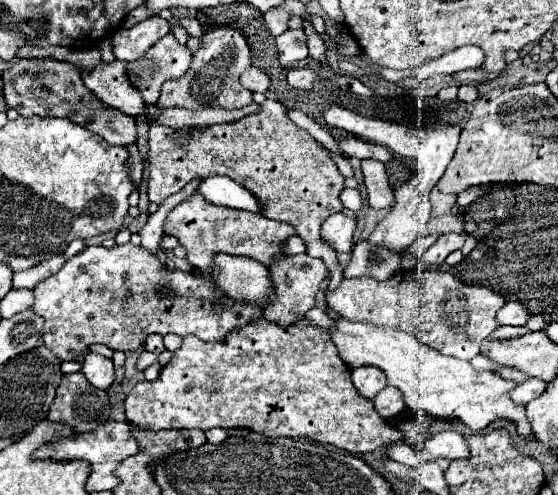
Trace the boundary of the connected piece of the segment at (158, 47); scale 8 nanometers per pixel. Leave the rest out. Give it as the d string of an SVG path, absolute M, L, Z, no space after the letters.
M169 33L163 39L159 39L155 45L151 45L137 61L127 63L125 69L127 69L127 77L129 77L131 85L141 93L145 103L155 105L163 83L171 81L171 79L179 79L189 69L189 63L191 63L191 51L185 45L179 45L177 39Z

